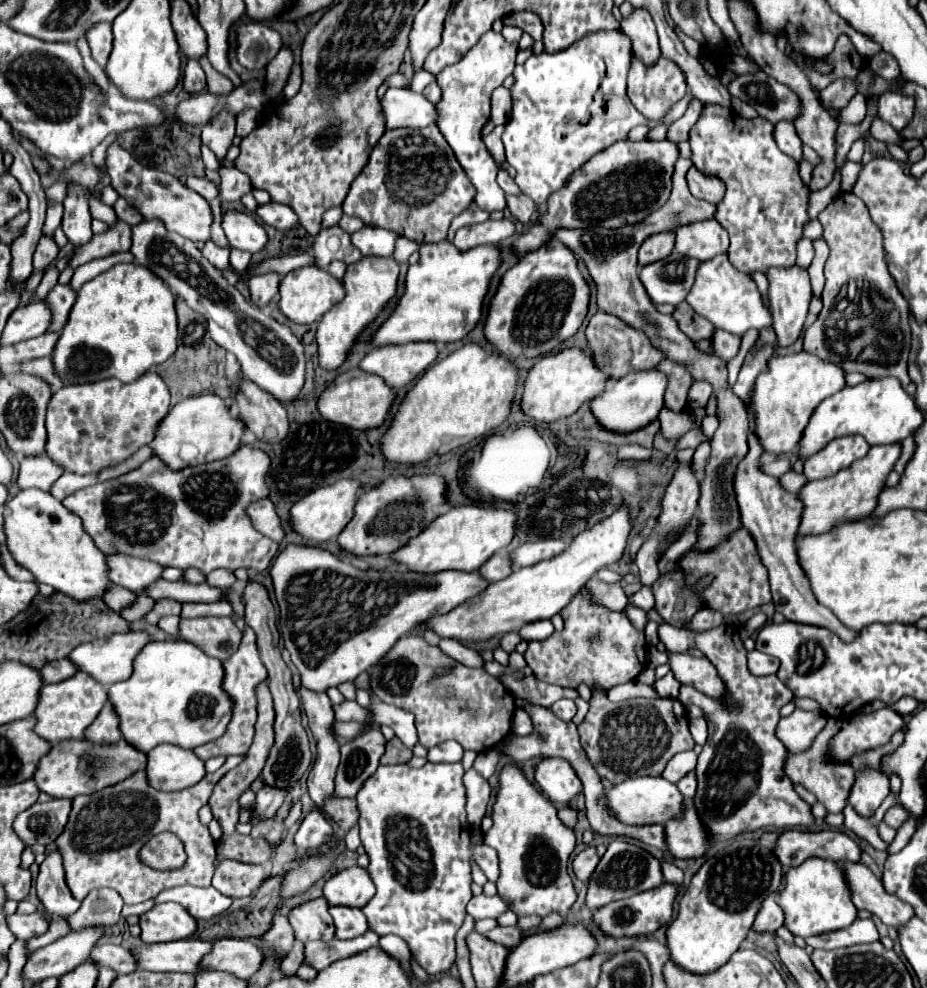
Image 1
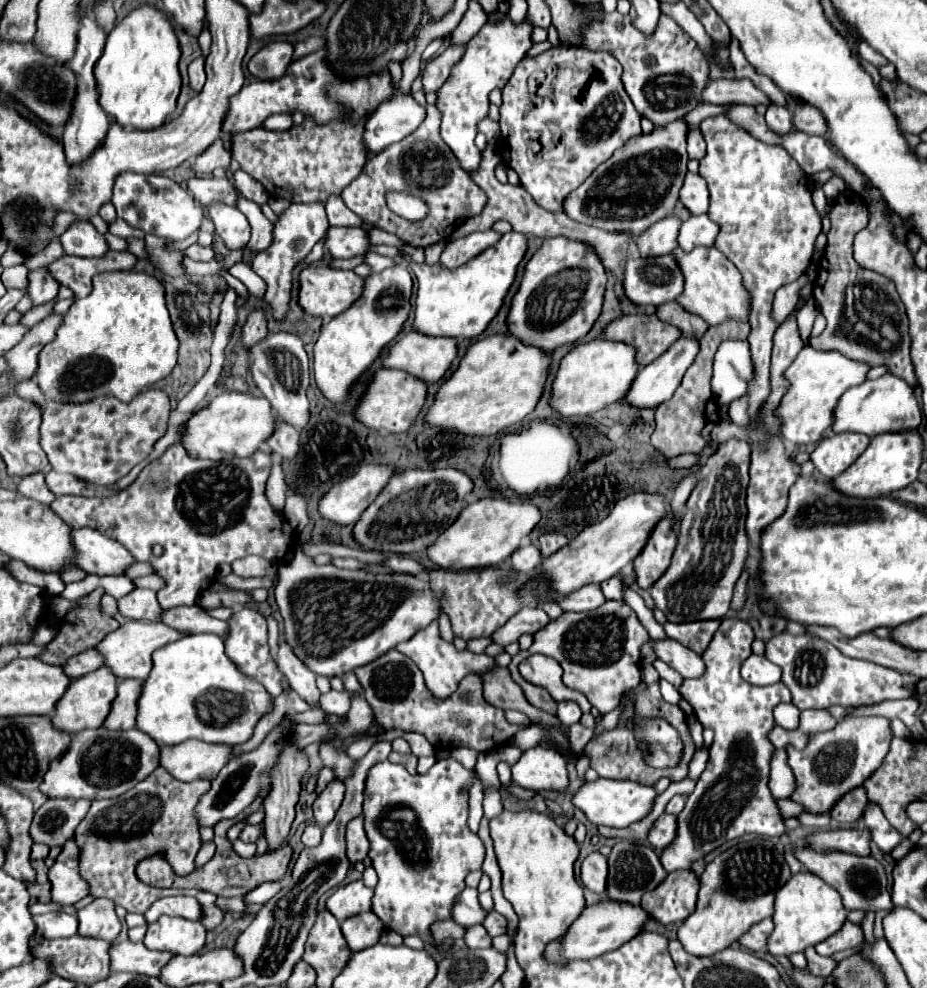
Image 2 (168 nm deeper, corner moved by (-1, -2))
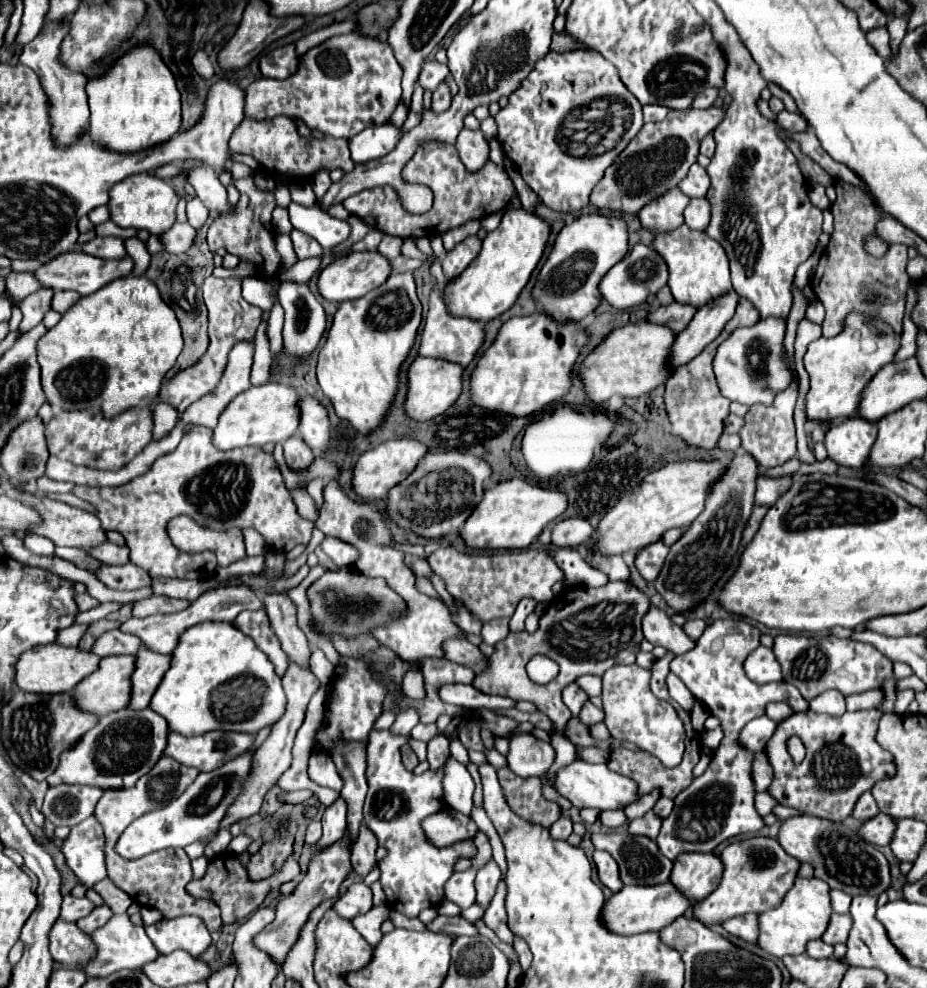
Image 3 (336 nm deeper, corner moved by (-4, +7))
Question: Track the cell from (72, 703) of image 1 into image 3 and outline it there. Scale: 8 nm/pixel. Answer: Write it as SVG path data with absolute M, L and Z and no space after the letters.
M114 655L114 657L104 657L100 661L98 671L94 671L92 675L88 675L88 679L82 679L76 689L74 689L74 697L76 697L76 705L84 711L90 711L94 715L108 715L112 711L120 711L124 707L128 707L130 697L132 697L132 671L136 667L136 657L134 655Z

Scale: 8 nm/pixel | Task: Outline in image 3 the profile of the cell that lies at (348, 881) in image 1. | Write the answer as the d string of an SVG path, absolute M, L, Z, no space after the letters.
M354 883L346 893L340 895L340 899L334 905L334 911L342 919L354 919L356 915L366 913L372 907L372 891L364 883Z

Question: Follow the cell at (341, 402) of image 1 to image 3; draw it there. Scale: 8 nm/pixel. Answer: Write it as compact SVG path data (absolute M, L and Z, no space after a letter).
M418 357L412 363L410 373L408 373L410 389L408 389L408 399L406 399L406 413L416 421L432 419L436 415L444 413L460 397L462 373L464 373L464 367L460 367L458 363L448 363L444 359Z

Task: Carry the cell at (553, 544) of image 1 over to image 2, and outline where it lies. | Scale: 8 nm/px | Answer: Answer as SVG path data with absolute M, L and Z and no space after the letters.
M541 534L539 536L539 550L541 550L541 556L547 558L551 556L553 552L557 552L559 548L563 548L569 540L563 536L563 534Z

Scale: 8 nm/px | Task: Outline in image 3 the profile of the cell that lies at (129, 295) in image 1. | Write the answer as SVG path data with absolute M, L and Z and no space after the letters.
M128 275L108 283L108 287L82 297L72 305L56 327L38 341L38 363L46 401L54 409L74 411L100 407L106 419L112 419L132 407L150 407L156 403L164 375L174 367L182 351L182 331L174 311L160 299L160 293L146 277Z

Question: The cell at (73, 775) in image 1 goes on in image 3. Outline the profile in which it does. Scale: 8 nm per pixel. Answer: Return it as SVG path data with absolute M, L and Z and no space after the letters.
M150 707L142 711L124 709L108 713L70 751L62 753L58 769L46 781L48 785L80 783L94 785L100 789L132 787L162 757L164 747L168 743L168 731L170 729L166 719L156 715Z

